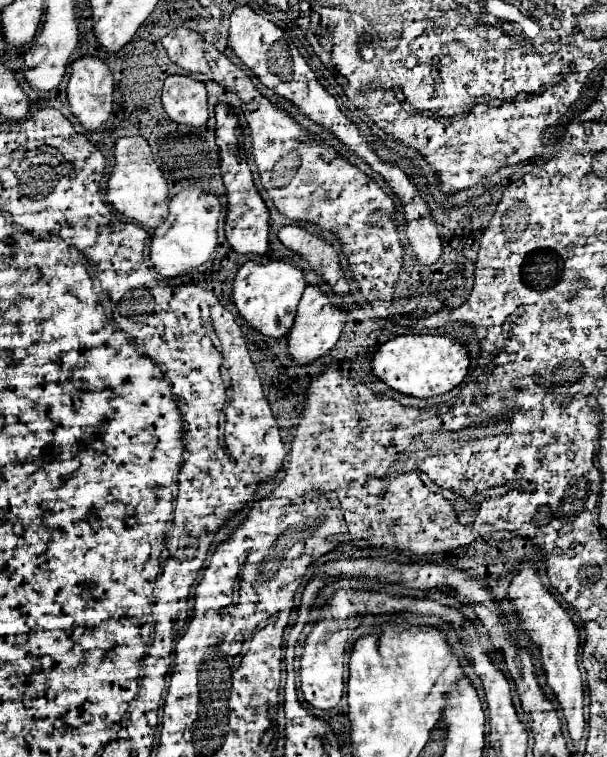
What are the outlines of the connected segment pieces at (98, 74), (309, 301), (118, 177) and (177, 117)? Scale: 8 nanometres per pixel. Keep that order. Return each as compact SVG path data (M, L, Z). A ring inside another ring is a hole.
M82 57L76 59L72 63L72 75L68 81L68 103L70 109L74 113L74 117L78 119L78 123L84 125L86 131L94 131L98 129L112 113L112 93L114 93L114 83L112 83L112 73L108 69L108 65L98 59L98 57Z
M308 285L302 299L300 299L296 321L294 321L292 331L288 335L288 357L292 359L292 363L294 365L308 365L308 363L314 363L318 357L322 357L324 353L328 353L336 345L338 337L342 335L342 329L346 325L346 317L348 317L348 311L340 311L338 307L330 305L328 295L324 295L320 291L320 287Z
M122 137L116 141L114 149L114 165L110 171L110 177L106 181L106 201L122 215L144 223L144 227L154 229L164 221L168 213L168 183L158 169L150 145L144 137Z
M170 75L164 81L162 107L174 123L184 123L188 127L206 125L208 99L204 83L184 75Z

